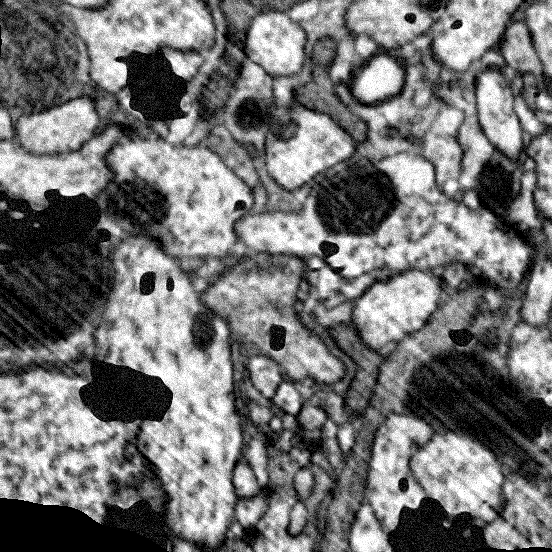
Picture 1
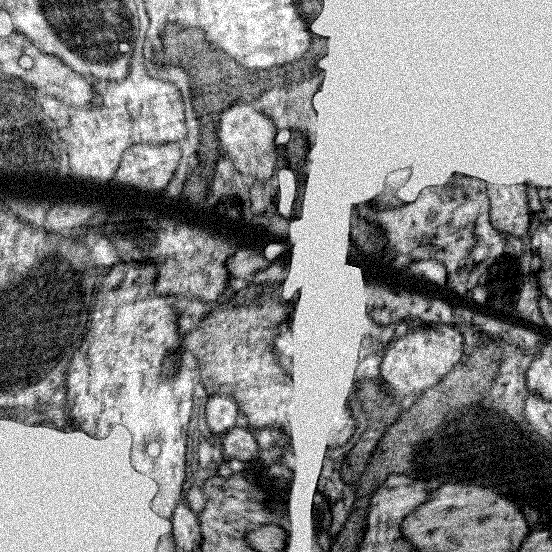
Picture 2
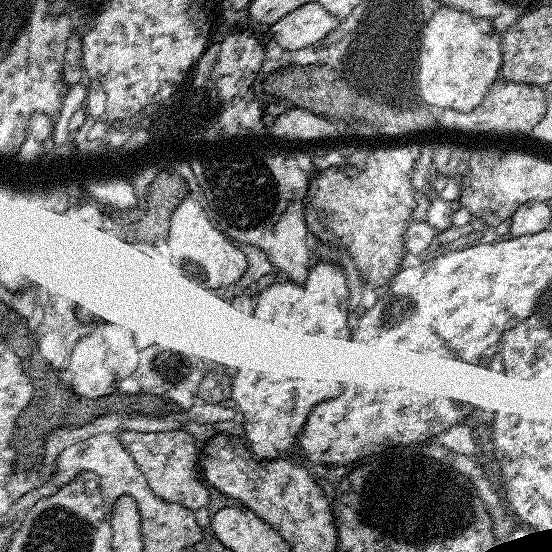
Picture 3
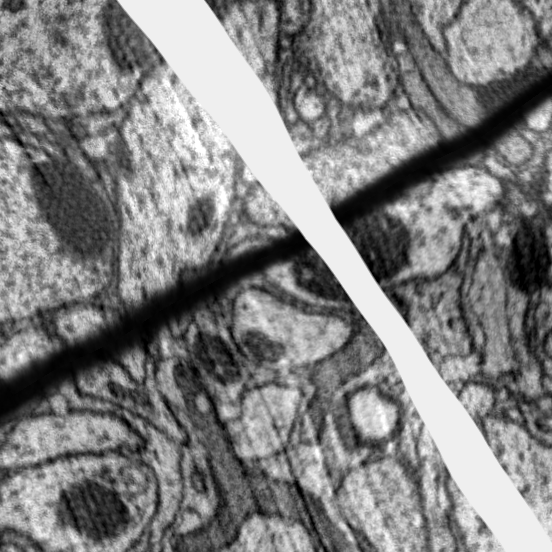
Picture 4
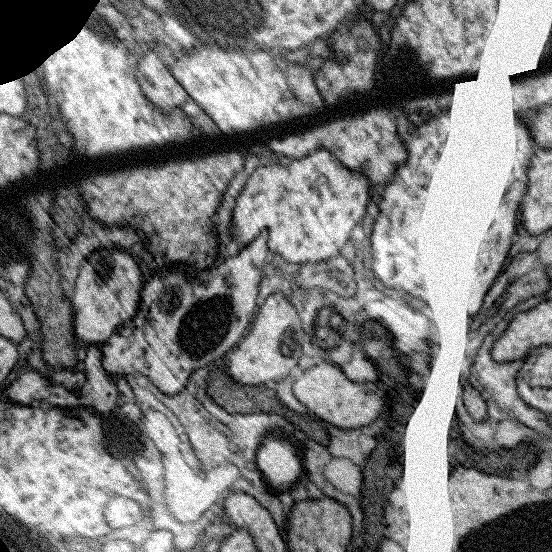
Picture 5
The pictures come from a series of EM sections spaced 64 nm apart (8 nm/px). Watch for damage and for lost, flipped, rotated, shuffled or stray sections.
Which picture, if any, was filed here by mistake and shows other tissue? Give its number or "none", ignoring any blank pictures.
none

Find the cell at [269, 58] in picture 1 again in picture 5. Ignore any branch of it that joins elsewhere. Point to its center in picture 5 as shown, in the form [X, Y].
[325, 393]

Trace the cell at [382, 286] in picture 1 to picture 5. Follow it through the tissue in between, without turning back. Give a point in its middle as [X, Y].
[108, 290]

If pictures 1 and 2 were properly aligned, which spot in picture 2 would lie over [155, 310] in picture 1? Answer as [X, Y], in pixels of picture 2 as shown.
[127, 354]

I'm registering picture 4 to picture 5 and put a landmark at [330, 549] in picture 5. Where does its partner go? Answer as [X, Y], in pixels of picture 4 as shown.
[381, 524]

